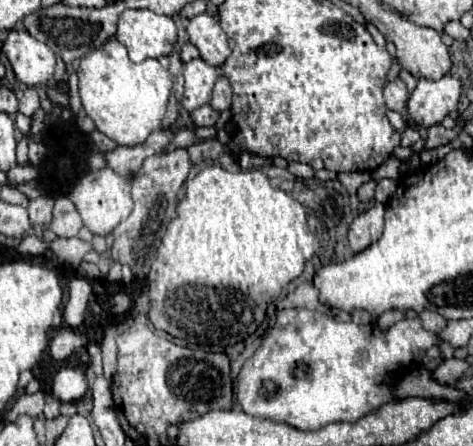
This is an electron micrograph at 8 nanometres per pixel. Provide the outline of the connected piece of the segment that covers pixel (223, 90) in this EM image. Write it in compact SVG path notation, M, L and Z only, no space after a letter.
M220 76L214 84L214 92L212 92L212 108L216 108L218 112L230 108L232 104L232 88L230 88L230 82L226 80L226 76Z

